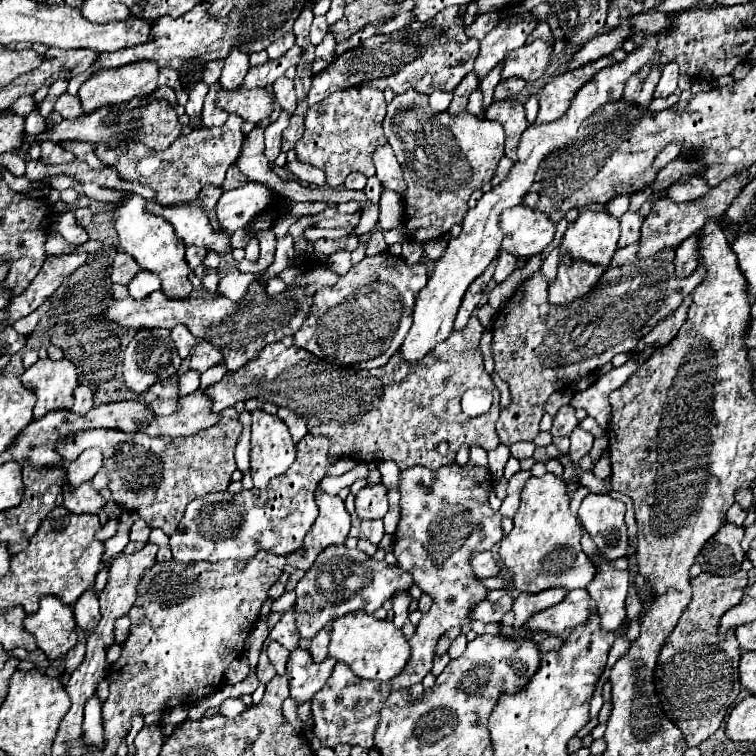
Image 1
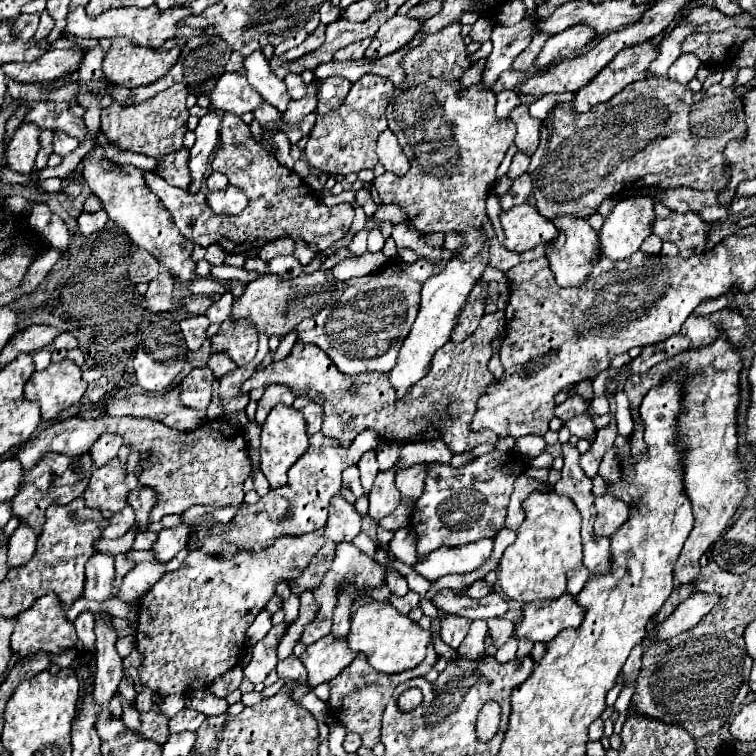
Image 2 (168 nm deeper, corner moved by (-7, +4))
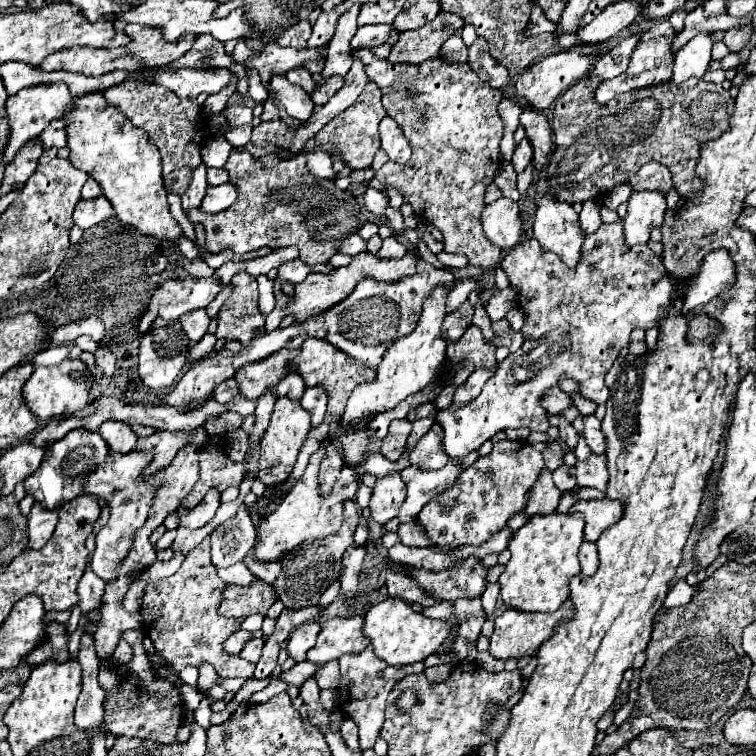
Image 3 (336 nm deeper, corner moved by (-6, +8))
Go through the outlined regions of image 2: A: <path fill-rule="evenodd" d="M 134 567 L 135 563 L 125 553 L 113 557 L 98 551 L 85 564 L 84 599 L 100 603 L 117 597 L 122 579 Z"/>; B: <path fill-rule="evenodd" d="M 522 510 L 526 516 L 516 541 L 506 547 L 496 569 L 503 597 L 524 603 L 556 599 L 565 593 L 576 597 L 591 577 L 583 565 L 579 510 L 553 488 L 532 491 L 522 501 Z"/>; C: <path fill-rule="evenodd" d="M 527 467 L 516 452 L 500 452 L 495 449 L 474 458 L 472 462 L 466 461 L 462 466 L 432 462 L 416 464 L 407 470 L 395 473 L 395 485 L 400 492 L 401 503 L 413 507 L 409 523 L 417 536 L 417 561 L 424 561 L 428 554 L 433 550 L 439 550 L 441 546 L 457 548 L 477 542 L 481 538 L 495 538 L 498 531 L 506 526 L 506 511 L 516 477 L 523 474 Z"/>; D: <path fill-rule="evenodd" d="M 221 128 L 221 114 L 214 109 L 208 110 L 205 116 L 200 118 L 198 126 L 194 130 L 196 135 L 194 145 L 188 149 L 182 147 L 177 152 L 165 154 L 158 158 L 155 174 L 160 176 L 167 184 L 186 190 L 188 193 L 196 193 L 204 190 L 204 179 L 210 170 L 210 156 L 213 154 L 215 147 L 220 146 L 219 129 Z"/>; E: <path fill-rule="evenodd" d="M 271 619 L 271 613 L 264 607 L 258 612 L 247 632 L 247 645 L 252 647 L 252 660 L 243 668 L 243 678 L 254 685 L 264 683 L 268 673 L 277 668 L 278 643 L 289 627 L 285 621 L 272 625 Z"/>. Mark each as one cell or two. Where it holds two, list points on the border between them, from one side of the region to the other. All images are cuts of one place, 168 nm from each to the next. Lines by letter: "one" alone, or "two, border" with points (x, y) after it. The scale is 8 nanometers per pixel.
A: two, border (115, 557), (113, 577), (112, 596)
B: two, border (582, 565), (570, 570), (566, 574), (566, 592)
C: two, border (423, 464), (425, 469), (423, 488), (413, 506)
D: two, border (189, 149), (188, 166), (191, 181), (187, 190)
E: two, border (272, 625), (263, 636), (252, 647)

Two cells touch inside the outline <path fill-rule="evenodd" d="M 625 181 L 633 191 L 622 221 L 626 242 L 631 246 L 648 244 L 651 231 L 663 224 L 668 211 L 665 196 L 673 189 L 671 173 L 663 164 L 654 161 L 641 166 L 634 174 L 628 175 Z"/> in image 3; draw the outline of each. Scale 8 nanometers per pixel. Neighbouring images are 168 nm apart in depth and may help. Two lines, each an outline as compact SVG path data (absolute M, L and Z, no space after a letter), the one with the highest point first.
M656 161L644 164L634 174L628 175L625 181L632 191L661 189L667 194L673 189L668 168Z
M661 189L631 193L627 214L622 221L629 245L648 244L651 231L663 224L668 211L665 196L666 193Z

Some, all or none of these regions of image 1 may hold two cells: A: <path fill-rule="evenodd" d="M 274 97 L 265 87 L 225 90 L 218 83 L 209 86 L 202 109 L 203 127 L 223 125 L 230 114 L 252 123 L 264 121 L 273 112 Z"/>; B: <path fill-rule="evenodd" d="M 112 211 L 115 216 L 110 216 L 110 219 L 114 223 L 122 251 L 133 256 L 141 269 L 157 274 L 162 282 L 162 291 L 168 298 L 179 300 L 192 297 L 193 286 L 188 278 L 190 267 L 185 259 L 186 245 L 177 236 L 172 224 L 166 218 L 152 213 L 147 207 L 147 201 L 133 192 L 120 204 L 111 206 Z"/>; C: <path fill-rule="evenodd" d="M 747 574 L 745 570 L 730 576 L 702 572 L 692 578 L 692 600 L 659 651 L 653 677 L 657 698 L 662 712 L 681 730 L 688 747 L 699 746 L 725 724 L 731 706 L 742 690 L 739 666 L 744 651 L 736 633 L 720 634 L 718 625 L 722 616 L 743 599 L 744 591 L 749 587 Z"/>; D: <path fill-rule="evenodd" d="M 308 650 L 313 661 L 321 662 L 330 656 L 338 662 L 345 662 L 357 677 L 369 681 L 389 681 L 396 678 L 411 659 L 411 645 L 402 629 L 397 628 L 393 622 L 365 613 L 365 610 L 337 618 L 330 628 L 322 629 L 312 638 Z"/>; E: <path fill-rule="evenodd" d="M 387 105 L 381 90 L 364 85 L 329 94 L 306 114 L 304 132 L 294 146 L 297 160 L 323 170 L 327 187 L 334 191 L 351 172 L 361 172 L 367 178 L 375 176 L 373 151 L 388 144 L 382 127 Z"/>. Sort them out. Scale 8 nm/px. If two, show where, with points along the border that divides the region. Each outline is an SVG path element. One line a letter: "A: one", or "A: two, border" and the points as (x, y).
A: two, border (220, 87), (217, 90), (214, 101), (229, 114)
B: one
C: one
D: two, border (330, 627), (329, 643), (327, 646), (328, 655)
E: one

